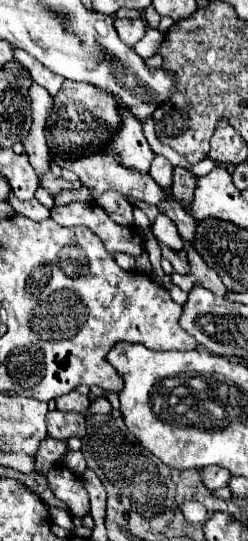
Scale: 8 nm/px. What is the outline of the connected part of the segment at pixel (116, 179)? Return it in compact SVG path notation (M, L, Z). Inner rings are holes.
M52 155L52 159L54 159L54 163L56 163L58 167L70 169L70 171L74 171L74 173L78 175L80 183L92 191L92 201L98 199L98 197L100 197L104 191L108 191L108 189L116 189L116 191L120 191L124 197L134 197L134 199L146 201L146 203L150 203L150 205L158 205L158 203L164 199L164 193L160 191L158 183L156 183L150 175L120 165L120 161L118 161L116 155L90 155L90 157L86 157L86 159L76 159L76 161L70 161L70 159L66 161L66 159L60 159L60 157Z

